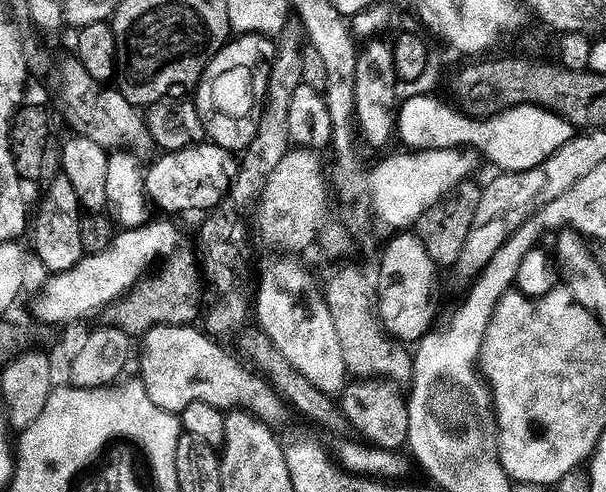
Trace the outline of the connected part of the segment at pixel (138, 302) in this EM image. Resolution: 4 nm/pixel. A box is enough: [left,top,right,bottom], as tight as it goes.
[103,251,203,339]

